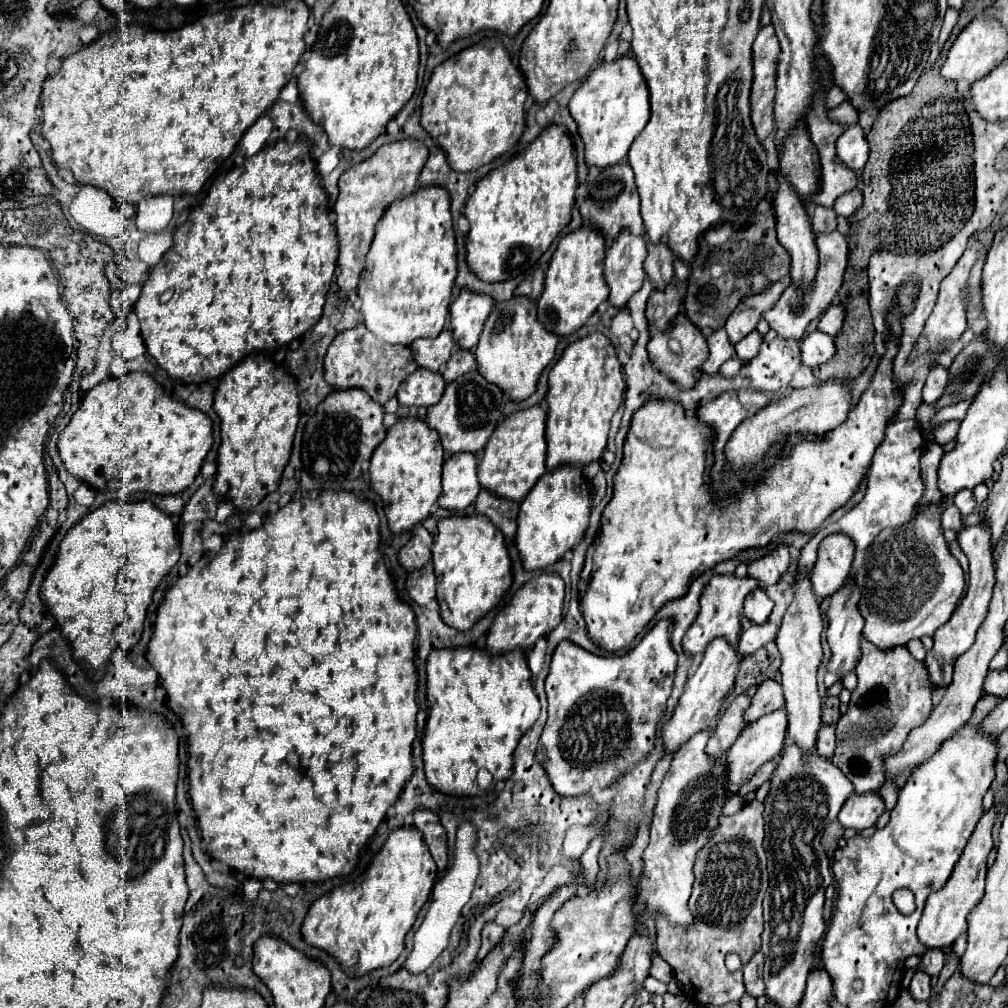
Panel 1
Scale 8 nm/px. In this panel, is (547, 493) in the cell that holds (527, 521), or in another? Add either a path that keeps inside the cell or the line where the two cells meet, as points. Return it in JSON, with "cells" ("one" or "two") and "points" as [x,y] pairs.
{"cells":"one","points":[[536,506]]}

